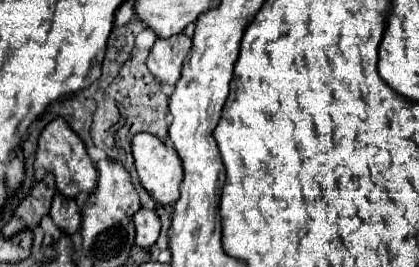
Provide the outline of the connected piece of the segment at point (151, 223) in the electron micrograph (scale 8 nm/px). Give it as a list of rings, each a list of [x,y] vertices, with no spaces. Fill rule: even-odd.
[[[139,209],[133,215],[133,223],[135,223],[135,231],[137,231],[135,243],[139,247],[155,245],[155,241],[159,239],[159,227],[161,227],[155,209]]]

